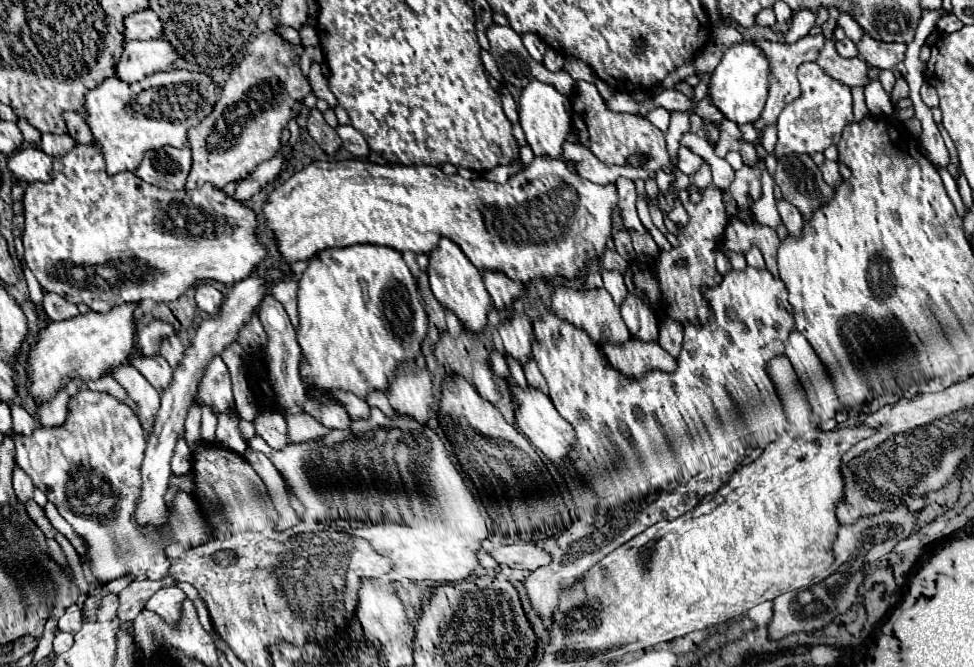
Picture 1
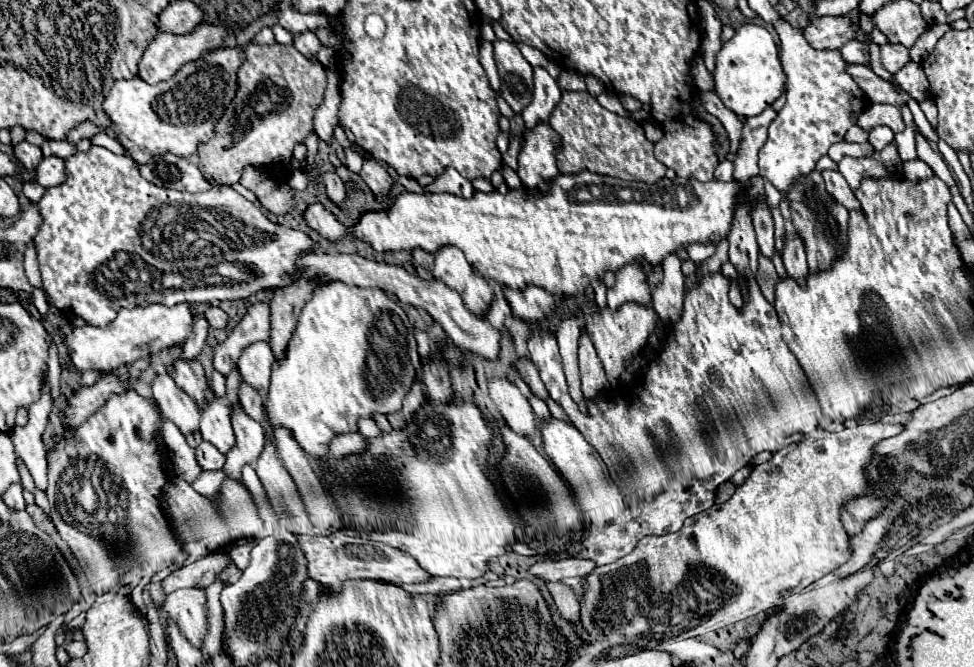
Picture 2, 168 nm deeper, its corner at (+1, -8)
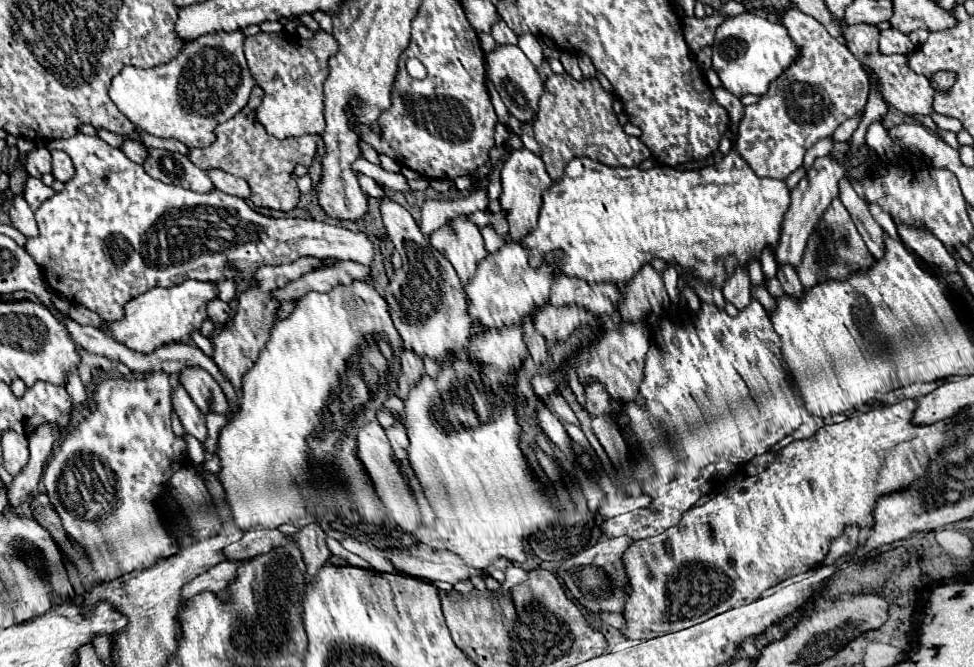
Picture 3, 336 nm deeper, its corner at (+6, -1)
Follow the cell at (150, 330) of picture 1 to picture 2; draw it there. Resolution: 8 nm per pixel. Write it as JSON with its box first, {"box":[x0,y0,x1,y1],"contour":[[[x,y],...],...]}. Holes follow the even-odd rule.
{"box":[64,373,138,425],"contour":[[[102,373],[100,379],[92,387],[82,387],[68,401],[68,409],[64,411],[64,425],[80,425],[84,423],[98,407],[102,407],[110,393],[126,393],[126,389],[136,389],[138,377],[130,375],[120,379],[114,373]]]}

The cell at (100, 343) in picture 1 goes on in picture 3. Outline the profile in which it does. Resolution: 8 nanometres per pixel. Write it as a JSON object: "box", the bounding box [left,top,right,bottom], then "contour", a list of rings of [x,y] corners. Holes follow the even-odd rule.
{"box":[105,280,217,354],"contour":[[[185,280],[171,288],[153,288],[125,304],[125,318],[119,322],[107,322],[105,332],[115,340],[127,344],[131,350],[149,354],[155,348],[171,342],[189,344],[191,332],[199,330],[207,320],[207,302],[217,296],[217,282]]]}

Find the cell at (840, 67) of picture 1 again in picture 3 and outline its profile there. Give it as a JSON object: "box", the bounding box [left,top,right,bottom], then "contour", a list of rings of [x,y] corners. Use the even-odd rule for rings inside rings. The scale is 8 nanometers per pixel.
{"box":[863,54,935,116],"contour":[[[875,54],[875,56],[869,56],[863,64],[877,76],[877,80],[881,84],[881,94],[887,104],[895,106],[899,112],[909,114],[909,116],[929,116],[933,112],[931,104],[933,104],[935,90],[931,88],[929,80],[925,76],[919,76],[909,68],[905,56],[901,56],[901,54],[893,54],[893,56]]]}

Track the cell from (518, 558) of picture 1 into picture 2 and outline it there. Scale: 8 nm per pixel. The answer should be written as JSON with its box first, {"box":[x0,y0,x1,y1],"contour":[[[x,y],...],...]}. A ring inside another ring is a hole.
{"box":[528,559,596,595],"contour":[[[538,559],[528,567],[528,573],[544,579],[544,581],[560,581],[574,589],[576,595],[582,595],[582,581],[592,573],[596,565],[586,559]]]}

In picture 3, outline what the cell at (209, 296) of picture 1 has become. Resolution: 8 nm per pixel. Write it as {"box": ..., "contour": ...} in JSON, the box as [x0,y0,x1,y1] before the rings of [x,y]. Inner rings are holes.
{"box":[207,300,229,326],"contour":[[[213,300],[209,302],[207,306],[207,312],[209,312],[209,318],[215,322],[215,326],[223,326],[227,320],[229,320],[229,304],[223,302],[223,300]]]}

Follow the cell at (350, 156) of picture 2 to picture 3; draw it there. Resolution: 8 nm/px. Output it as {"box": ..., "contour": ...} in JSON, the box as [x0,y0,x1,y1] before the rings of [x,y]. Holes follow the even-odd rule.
{"box":[359,176,385,200],"contour":[[[359,176],[359,182],[361,182],[361,186],[365,188],[365,192],[367,192],[371,198],[381,200],[381,198],[385,196],[385,194],[383,194],[383,188],[379,188],[373,178],[369,178],[369,176]]]}

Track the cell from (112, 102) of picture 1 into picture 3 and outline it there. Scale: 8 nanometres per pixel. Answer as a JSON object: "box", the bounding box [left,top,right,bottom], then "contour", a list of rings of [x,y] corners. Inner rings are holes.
{"box":[109,34,255,148],"contour":[[[203,34],[201,38],[187,42],[185,48],[167,64],[153,68],[125,66],[109,86],[109,98],[137,128],[159,138],[175,138],[185,146],[207,148],[215,142],[215,128],[233,118],[249,100],[251,88],[255,86],[253,76],[243,54],[243,34]]]}

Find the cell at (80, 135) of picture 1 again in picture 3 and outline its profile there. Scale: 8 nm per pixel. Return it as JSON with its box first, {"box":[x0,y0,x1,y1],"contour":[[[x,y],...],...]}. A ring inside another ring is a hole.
{"box":[123,140,149,164],"contour":[[[135,140],[125,142],[125,144],[123,144],[123,152],[125,152],[133,162],[137,162],[137,164],[143,164],[145,158],[149,156],[149,148],[147,148],[143,142],[135,142]]]}

